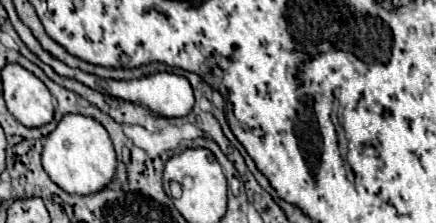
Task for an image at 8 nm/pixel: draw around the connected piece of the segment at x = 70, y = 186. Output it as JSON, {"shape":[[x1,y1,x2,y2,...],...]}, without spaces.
{"shape":[[66,114,58,122,58,126,46,136,42,166,60,188,70,194,86,196,102,190,110,182,116,168,116,156,112,140,98,120,84,114]]}

